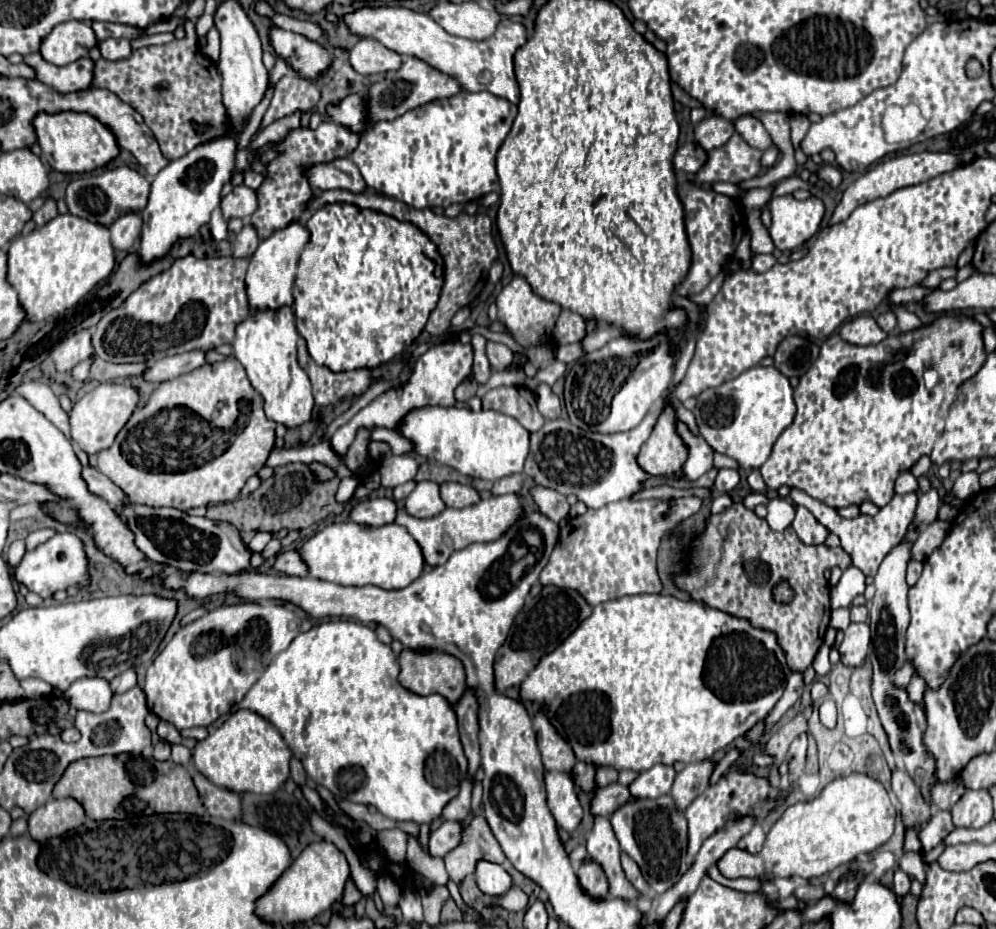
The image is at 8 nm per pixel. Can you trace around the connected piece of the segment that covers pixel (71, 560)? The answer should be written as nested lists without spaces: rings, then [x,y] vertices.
[[[56,533],[46,543],[38,545],[32,553],[28,551],[22,563],[14,569],[14,575],[30,591],[38,593],[42,599],[52,597],[60,589],[68,587],[90,587],[90,559],[84,551],[84,543],[74,533]]]

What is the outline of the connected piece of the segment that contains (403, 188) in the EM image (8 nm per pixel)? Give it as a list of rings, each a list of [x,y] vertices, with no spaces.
[[[462,89],[454,97],[406,111],[394,121],[376,121],[370,131],[366,131],[368,103],[364,103],[364,97],[348,95],[340,105],[328,107],[328,115],[334,123],[348,127],[352,133],[362,133],[354,149],[354,163],[366,185],[416,209],[446,209],[452,203],[464,205],[492,191],[498,193],[496,153],[516,119],[516,111],[516,105],[488,91],[472,93]]]

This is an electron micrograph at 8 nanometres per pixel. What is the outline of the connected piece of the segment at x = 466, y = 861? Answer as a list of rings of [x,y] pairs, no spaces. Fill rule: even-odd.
[[[474,815],[462,831],[460,845],[444,857],[444,863],[446,863],[450,879],[454,883],[460,883],[466,875],[474,871],[476,861],[480,859],[488,859],[494,863],[506,861],[486,819],[482,815]]]

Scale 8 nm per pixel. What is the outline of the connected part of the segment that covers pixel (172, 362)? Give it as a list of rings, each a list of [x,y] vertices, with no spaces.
[[[188,351],[188,353],[182,353],[182,355],[166,357],[166,359],[152,363],[148,367],[148,371],[144,373],[144,377],[152,383],[164,383],[164,381],[170,381],[178,375],[194,371],[202,365],[206,365],[206,353],[204,351]]]

